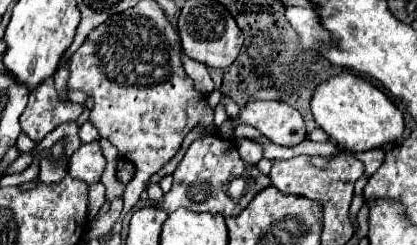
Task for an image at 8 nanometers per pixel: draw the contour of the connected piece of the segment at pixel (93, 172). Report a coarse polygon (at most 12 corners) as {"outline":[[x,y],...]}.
{"outline":[[99,141],[81,145],[69,159],[69,175],[93,185],[105,157]]}

